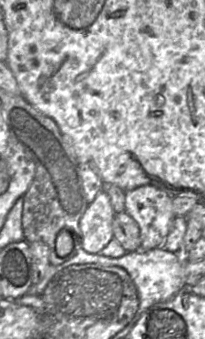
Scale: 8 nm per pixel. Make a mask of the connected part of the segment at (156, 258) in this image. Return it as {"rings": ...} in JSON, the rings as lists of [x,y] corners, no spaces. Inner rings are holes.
{"rings":[[[157,247],[147,251],[133,251],[127,252],[119,258],[106,257],[99,254],[87,253],[83,249],[78,250],[75,256],[66,260],[61,265],[49,265],[43,279],[36,285],[31,285],[27,294],[42,296],[45,288],[51,279],[63,269],[78,264],[99,264],[102,266],[117,266],[125,269],[134,284],[136,285],[139,307],[132,318],[132,321],[137,322],[142,314],[146,312],[153,305],[164,302],[172,298],[181,289],[185,287],[184,284],[184,267],[183,258],[178,253],[169,252],[163,247]]]}

